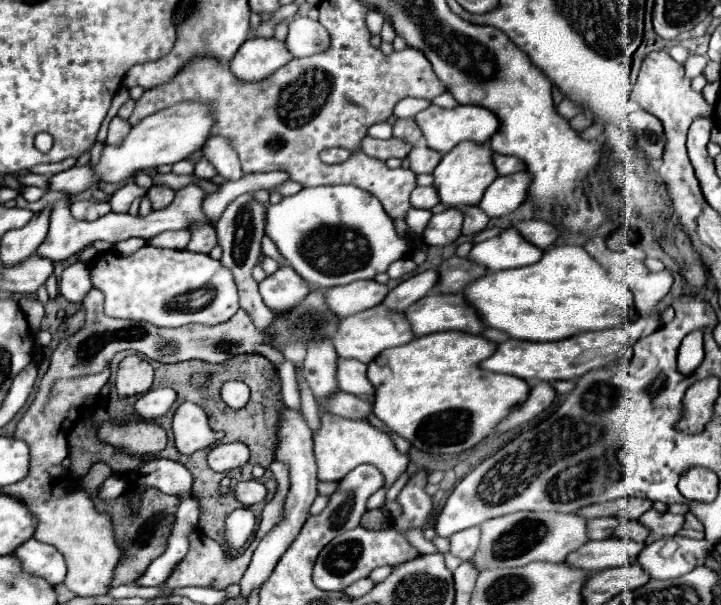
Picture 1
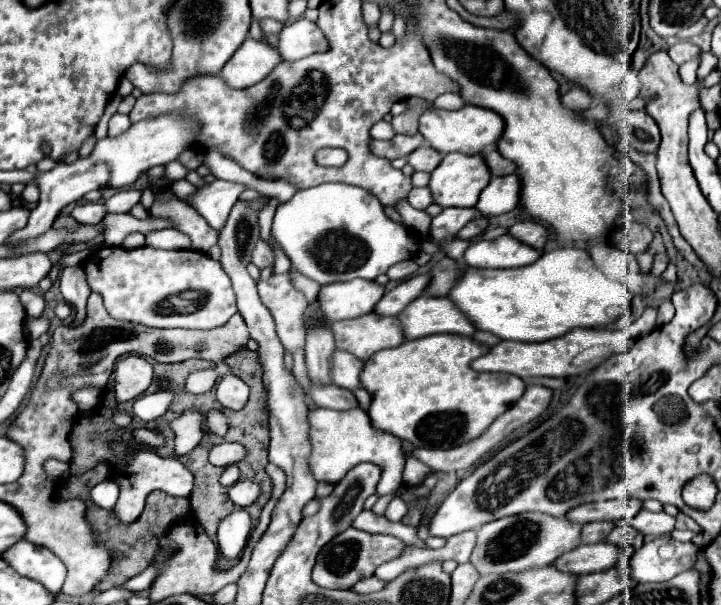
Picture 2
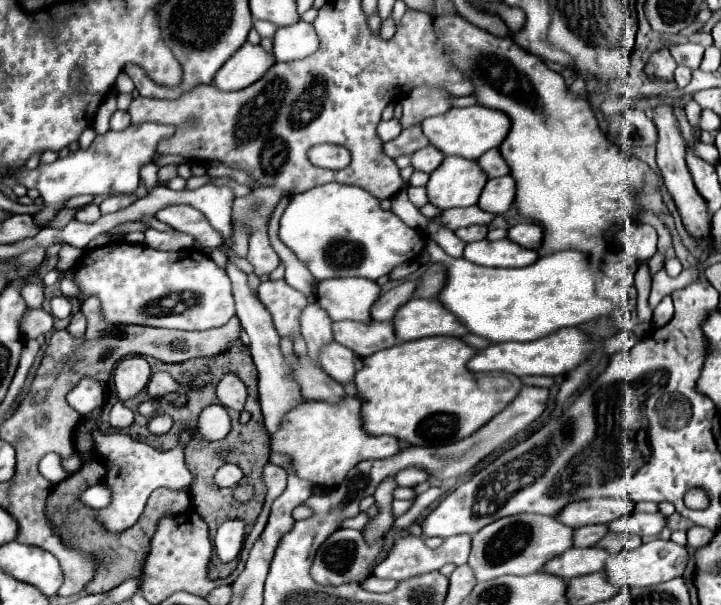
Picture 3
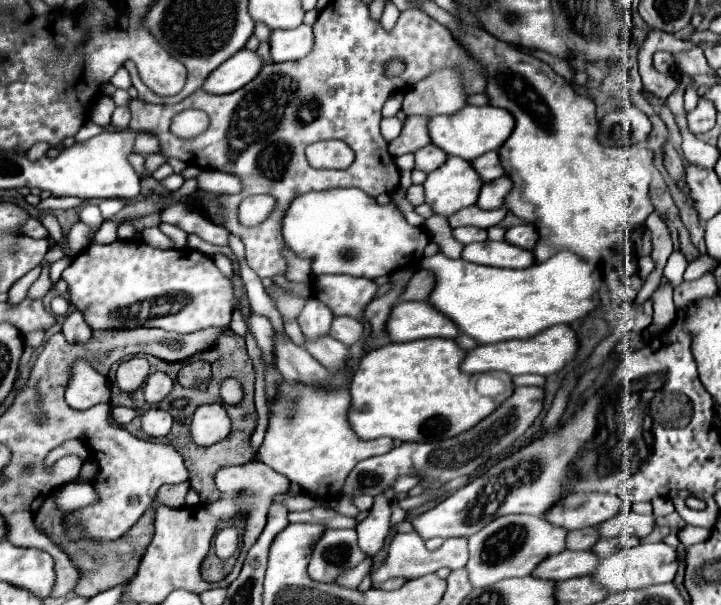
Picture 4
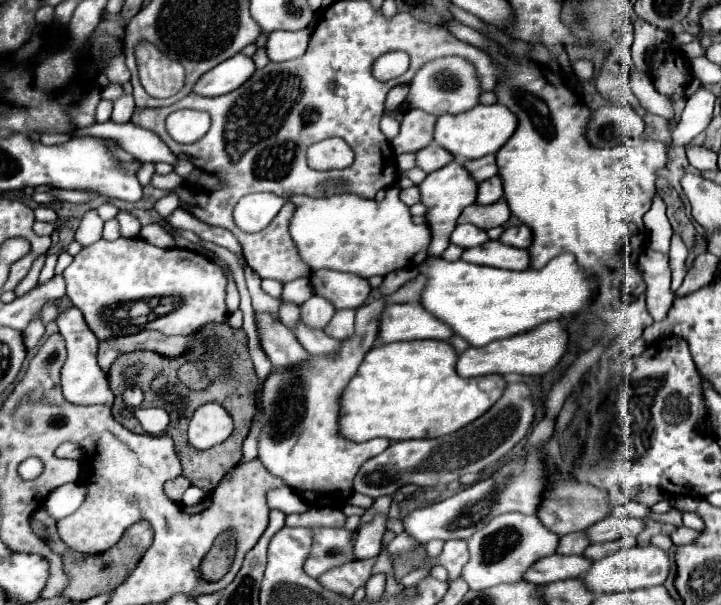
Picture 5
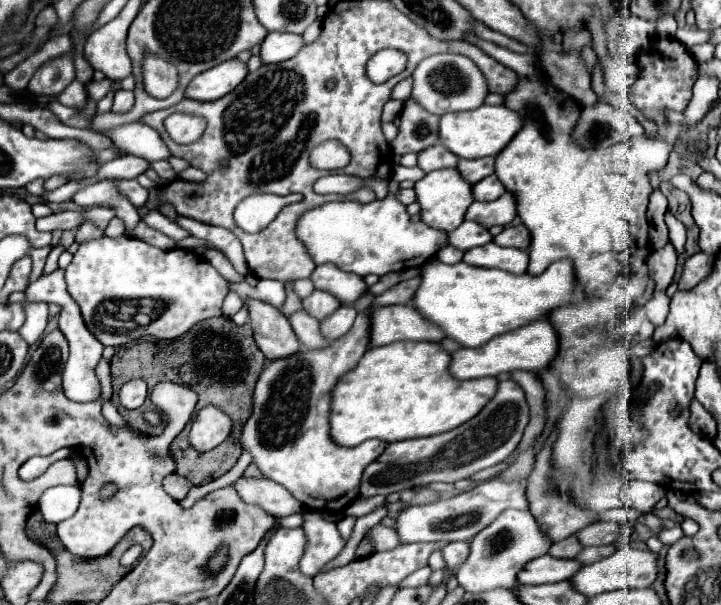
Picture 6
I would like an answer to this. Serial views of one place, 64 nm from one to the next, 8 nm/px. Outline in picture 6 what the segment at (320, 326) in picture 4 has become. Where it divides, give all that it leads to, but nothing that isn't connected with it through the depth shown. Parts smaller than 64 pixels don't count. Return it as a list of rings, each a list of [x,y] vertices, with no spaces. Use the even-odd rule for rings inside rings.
[[[314,290],[310,296],[306,296],[302,304],[304,304],[306,312],[312,312],[312,316],[318,320],[326,318],[340,306],[340,302],[334,296],[328,296],[326,292],[318,292],[318,290]]]

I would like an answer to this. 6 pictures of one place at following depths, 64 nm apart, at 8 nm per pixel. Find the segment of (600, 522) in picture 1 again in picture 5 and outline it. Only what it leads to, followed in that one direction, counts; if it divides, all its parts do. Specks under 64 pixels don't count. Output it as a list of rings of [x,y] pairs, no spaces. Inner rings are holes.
[[[574,532],[574,534],[568,534],[568,536],[560,538],[560,544],[556,548],[556,554],[562,554],[562,556],[582,554],[588,544],[590,542],[588,542],[588,538],[586,538],[584,532]]]

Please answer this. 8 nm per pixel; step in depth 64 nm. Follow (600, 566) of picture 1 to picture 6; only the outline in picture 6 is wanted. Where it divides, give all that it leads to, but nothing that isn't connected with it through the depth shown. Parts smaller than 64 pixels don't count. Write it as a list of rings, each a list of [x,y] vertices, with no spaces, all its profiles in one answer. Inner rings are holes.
[[[544,554],[524,564],[522,572],[518,572],[518,584],[548,584],[570,580],[570,576],[576,574],[578,568],[580,564],[576,560],[558,560]]]

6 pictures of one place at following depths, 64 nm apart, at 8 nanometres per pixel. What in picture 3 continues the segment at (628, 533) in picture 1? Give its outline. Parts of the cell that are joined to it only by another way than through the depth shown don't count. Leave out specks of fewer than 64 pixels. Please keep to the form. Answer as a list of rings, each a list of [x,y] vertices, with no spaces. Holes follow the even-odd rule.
[[[608,532],[608,536],[604,536],[598,542],[598,548],[606,550],[608,554],[618,554],[626,548],[638,548],[642,544],[640,536],[636,534],[616,534],[616,532]]]

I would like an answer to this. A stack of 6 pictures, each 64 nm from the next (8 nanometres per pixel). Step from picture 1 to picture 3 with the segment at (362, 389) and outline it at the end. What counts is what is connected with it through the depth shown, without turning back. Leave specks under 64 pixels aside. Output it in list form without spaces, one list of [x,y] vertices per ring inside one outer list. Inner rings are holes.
[[[330,342],[320,350],[320,366],[340,384],[354,380],[354,352],[342,344]]]

